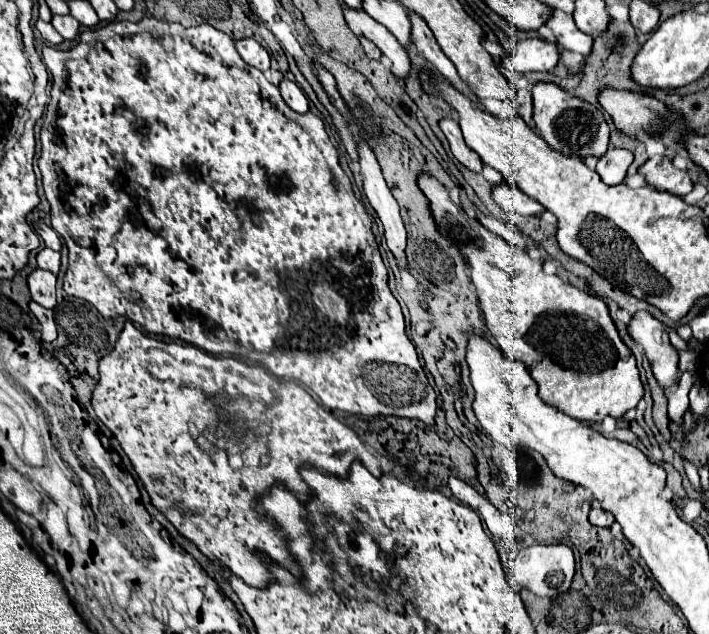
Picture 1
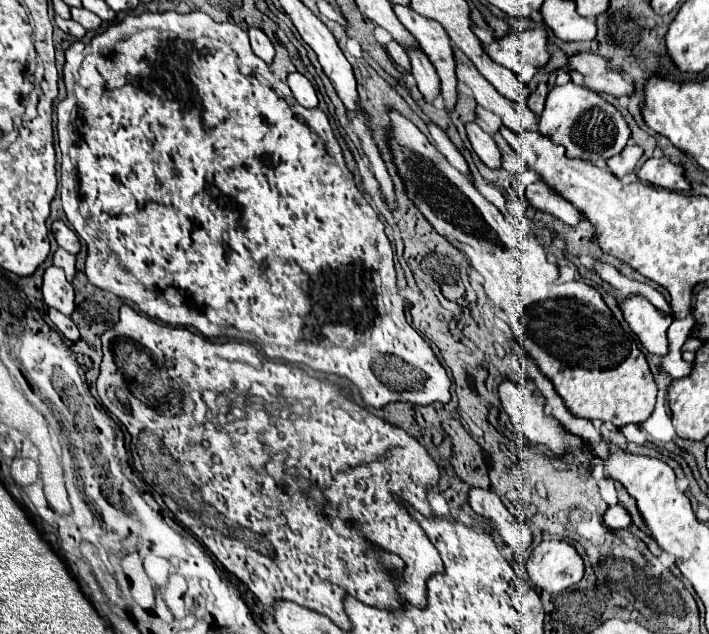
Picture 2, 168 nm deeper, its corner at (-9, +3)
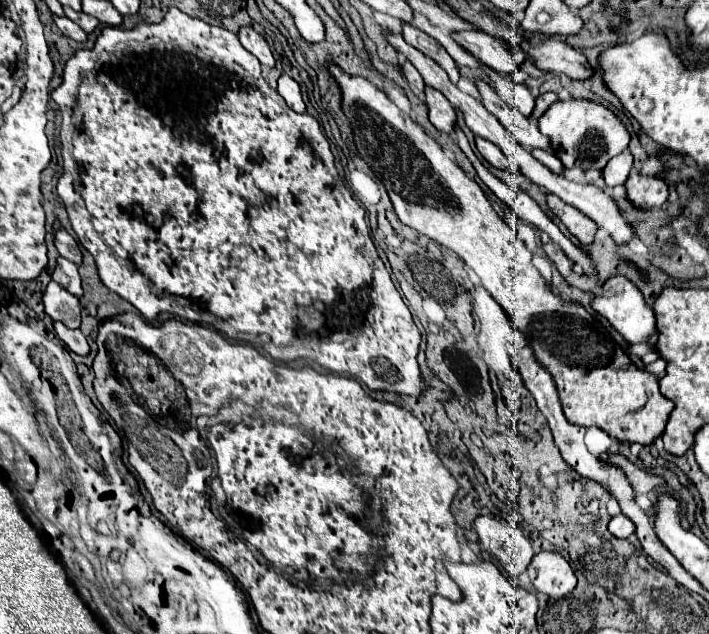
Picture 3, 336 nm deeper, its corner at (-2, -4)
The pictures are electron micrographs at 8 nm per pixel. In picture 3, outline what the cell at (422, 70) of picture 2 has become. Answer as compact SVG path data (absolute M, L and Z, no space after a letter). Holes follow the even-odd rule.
M426 86L424 94L426 94L426 108L428 108L430 122L438 130L442 130L446 134L452 134L452 126L456 122L456 112L450 106L450 102L438 90L434 90L432 86Z

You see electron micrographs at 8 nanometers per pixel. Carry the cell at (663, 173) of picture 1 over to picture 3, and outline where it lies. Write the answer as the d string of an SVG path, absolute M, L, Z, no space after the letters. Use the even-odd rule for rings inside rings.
M630 174L626 180L628 198L632 204L642 206L662 206L668 200L670 188L660 176L642 176L642 174Z

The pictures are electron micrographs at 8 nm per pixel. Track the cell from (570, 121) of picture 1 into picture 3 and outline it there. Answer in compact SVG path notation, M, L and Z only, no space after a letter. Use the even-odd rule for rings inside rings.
M570 98L554 102L538 120L540 132L550 138L550 150L562 160L566 168L596 168L602 170L610 158L628 148L630 134L624 128L622 120L604 108L598 102L590 102L584 98Z

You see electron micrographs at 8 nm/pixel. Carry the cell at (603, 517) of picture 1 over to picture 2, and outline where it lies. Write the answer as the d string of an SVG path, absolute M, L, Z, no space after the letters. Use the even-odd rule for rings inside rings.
M615 505L615 507L609 507L607 509L605 523L609 527L613 527L613 529L627 529L631 525L631 515L625 511L625 507Z

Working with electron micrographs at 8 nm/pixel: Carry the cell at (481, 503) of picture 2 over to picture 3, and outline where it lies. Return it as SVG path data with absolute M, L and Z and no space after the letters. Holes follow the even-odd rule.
M480 514L474 520L474 530L484 550L490 552L510 576L520 576L526 572L526 566L530 564L534 552L520 528Z

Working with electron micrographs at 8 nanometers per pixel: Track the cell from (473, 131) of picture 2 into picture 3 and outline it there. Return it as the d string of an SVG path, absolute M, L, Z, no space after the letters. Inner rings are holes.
M476 136L476 148L478 148L478 152L482 154L482 158L484 158L490 166L500 168L500 170L506 170L506 168L508 168L506 156L504 156L504 154L498 150L498 146L494 146L492 142L486 142L484 138L478 138L478 136Z

